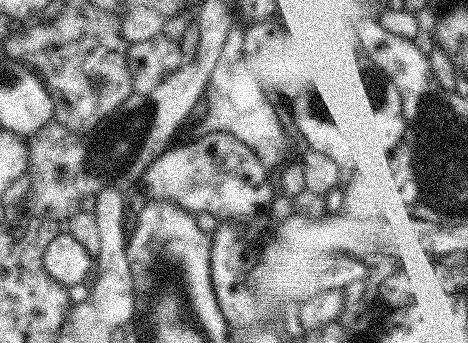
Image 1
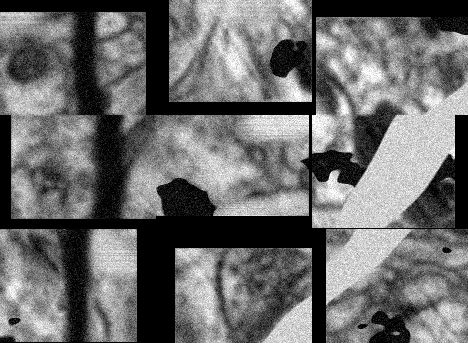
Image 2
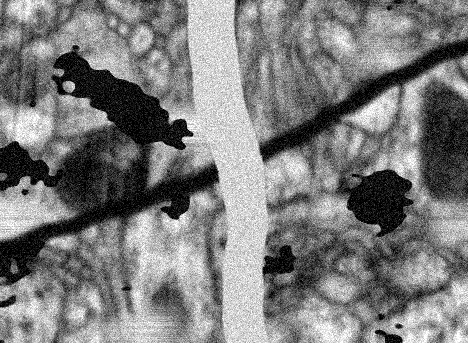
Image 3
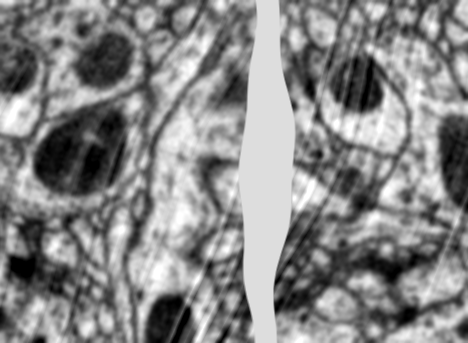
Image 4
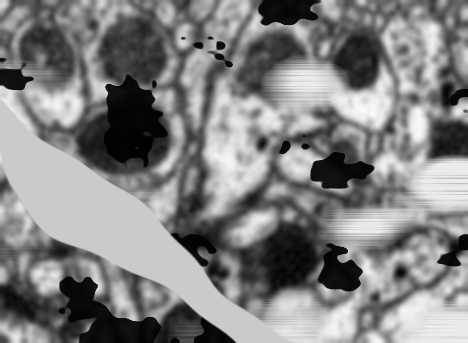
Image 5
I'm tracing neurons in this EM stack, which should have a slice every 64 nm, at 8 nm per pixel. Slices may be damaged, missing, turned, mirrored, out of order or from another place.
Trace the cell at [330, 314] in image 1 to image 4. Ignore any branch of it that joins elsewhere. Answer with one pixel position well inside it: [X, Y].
[334, 303]

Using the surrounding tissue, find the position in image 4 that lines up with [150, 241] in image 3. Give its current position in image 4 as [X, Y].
[152, 259]

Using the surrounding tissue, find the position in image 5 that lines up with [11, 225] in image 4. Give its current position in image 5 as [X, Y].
[2, 257]

